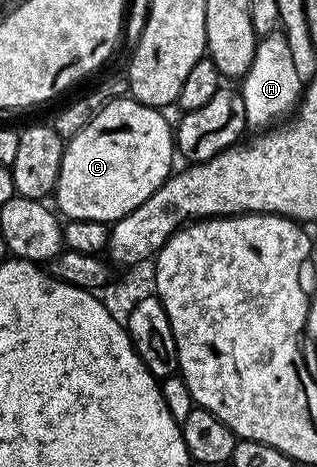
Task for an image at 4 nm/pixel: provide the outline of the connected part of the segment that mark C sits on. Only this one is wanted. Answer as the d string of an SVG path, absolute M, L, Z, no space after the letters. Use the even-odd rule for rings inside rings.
M118 98L103 106L99 114L95 114L95 118L91 118L91 122L87 122L87 126L66 143L55 189L56 211L66 221L94 220L109 224L147 202L147 198L163 186L175 168L175 132L165 121L165 115L164 111L140 104L132 98Z

